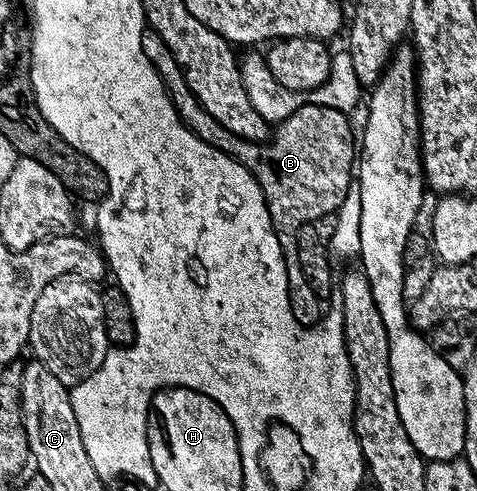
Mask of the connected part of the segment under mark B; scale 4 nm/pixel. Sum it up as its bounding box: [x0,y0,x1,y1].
[140,31,356,251]

